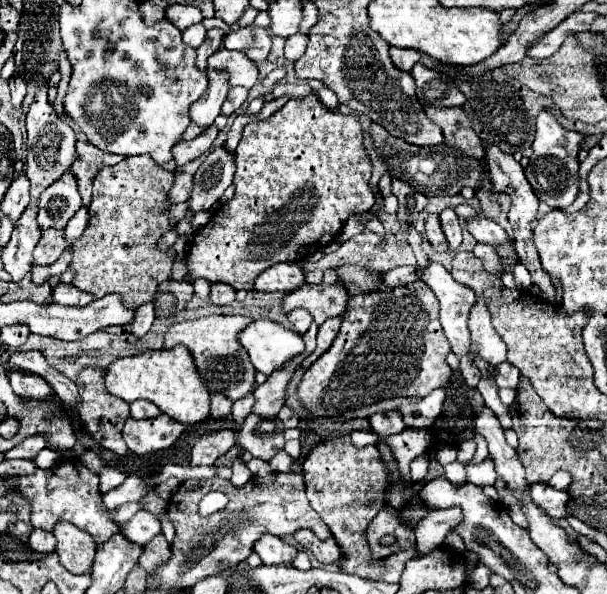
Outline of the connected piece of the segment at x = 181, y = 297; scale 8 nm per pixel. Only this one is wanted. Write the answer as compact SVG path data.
M166 280L166 282L162 282L160 286L158 286L158 292L162 294L162 292L170 292L172 296L174 296L174 308L184 308L188 302L190 302L190 298L192 298L192 294L194 294L194 288L192 288L192 284L190 282L176 282L176 280Z

